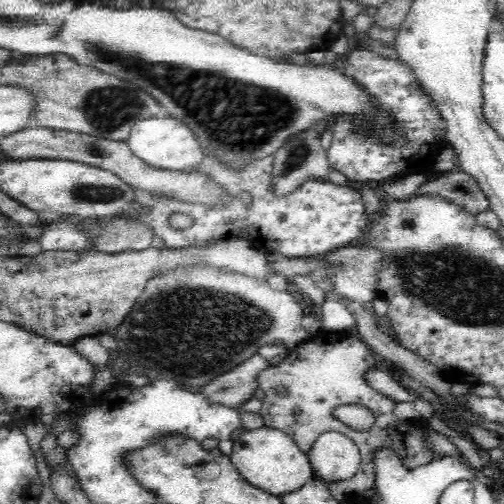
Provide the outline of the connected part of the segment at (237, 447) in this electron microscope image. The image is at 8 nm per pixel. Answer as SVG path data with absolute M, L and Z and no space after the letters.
M263 426L245 430L233 441L231 462L250 484L277 497L302 488L304 482L311 476L307 454L289 434L278 428Z

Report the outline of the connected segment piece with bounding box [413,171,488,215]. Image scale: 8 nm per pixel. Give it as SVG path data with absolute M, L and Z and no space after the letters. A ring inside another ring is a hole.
M441 172L439 177L434 179L424 178L424 182L420 186L416 186L413 196L436 195L458 207L465 208L473 215L488 209L488 201L484 197L484 193L476 186L476 181L472 177L464 174L464 172Z

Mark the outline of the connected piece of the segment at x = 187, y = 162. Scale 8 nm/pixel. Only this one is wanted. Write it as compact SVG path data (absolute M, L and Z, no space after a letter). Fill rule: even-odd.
M174 118L139 120L136 126L132 126L126 141L136 158L155 169L186 172L194 169L194 166L202 160L202 150L198 148L198 142L194 142L192 132Z

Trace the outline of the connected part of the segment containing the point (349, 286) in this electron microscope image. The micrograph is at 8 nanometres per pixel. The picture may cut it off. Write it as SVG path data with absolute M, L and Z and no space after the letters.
M350 244L330 253L328 260L334 264L328 270L328 275L332 277L339 294L345 294L359 303L375 299L374 274L378 255L374 251L360 253L356 246Z

